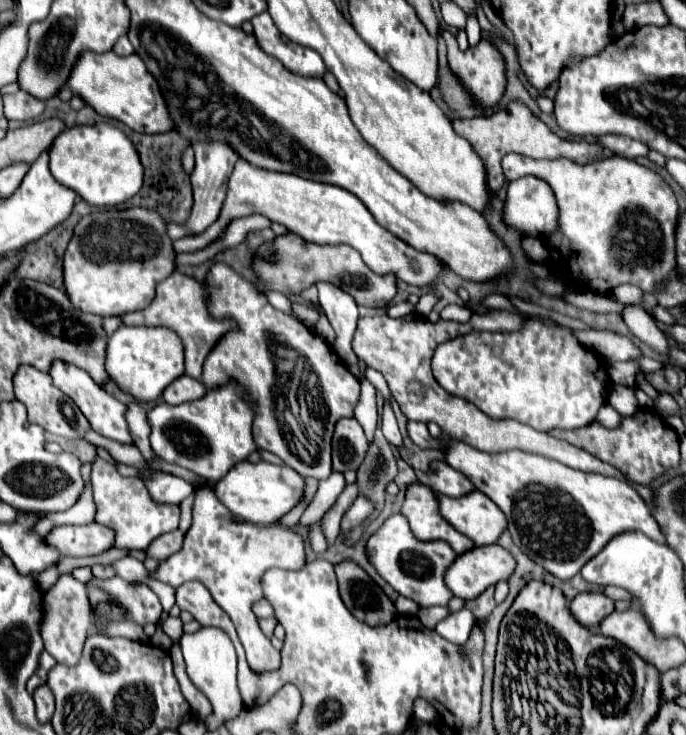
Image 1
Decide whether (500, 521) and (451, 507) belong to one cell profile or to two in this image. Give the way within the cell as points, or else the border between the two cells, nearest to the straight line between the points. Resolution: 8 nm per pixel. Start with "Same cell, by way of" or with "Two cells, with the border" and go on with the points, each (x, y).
Same cell, by way of (463, 511)

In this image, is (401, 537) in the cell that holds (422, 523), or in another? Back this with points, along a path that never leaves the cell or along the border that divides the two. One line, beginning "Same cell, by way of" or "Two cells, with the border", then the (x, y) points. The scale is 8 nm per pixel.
Two cells, with the border (399, 514), (408, 519), (410, 530), (418, 540), (421, 540), (423, 543), (444, 541), (459, 555)

